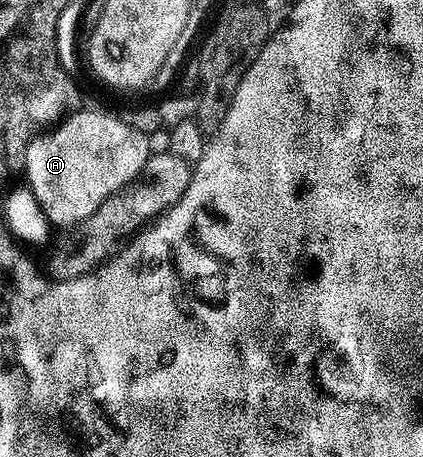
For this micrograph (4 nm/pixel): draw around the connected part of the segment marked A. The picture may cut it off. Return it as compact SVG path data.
M79 110L76 114L68 113L54 128L31 139L27 146L25 182L31 187L33 196L41 204L43 215L52 227L73 228L84 222L93 216L93 212L97 212L97 208L101 208L101 204L105 204L109 196L142 175L145 164L153 153L151 142L143 135L144 131L140 127L119 118L114 118L103 110Z

